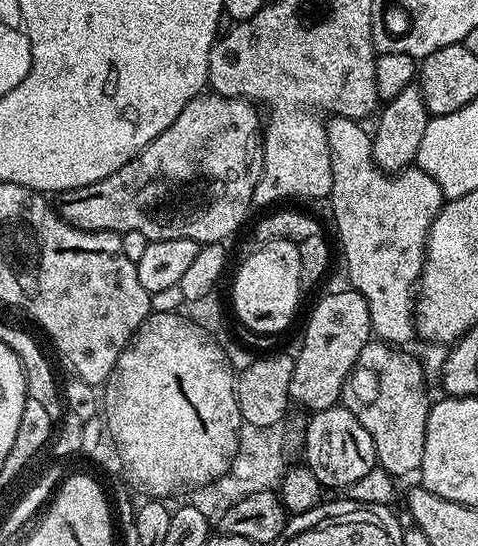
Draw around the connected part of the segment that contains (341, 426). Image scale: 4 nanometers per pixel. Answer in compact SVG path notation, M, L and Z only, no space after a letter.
M338 404L326 410L318 410L310 418L313 419L305 426L303 462L311 472L315 472L315 480L319 480L322 487L349 487L378 467L375 444L367 428L363 428L363 424L359 424L359 420L355 420L355 416L351 416L351 412L344 406Z

